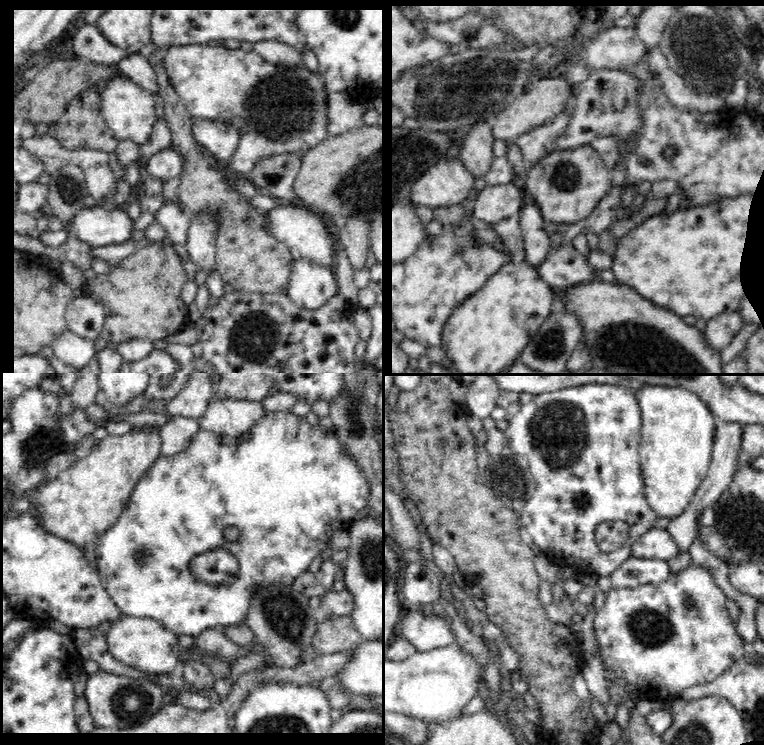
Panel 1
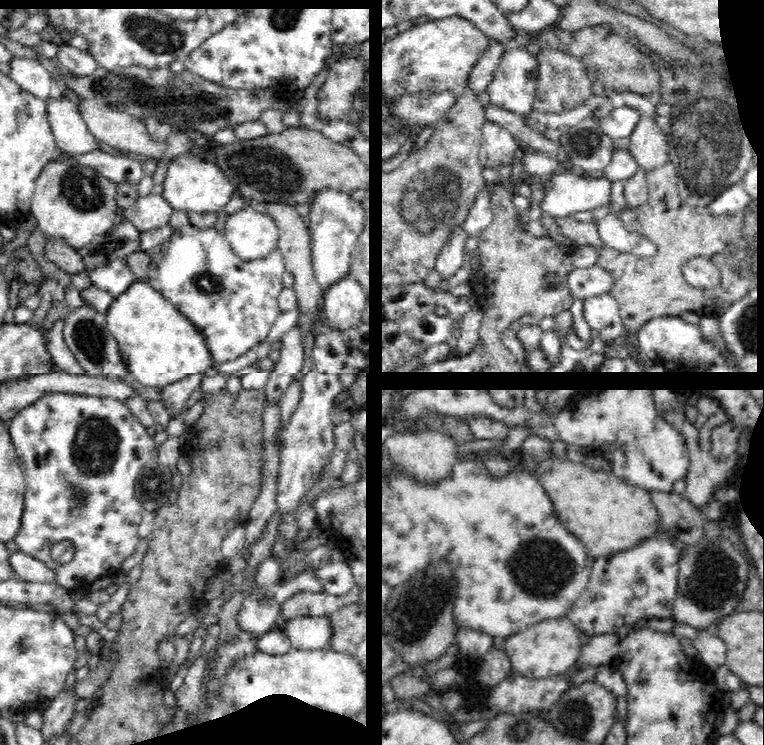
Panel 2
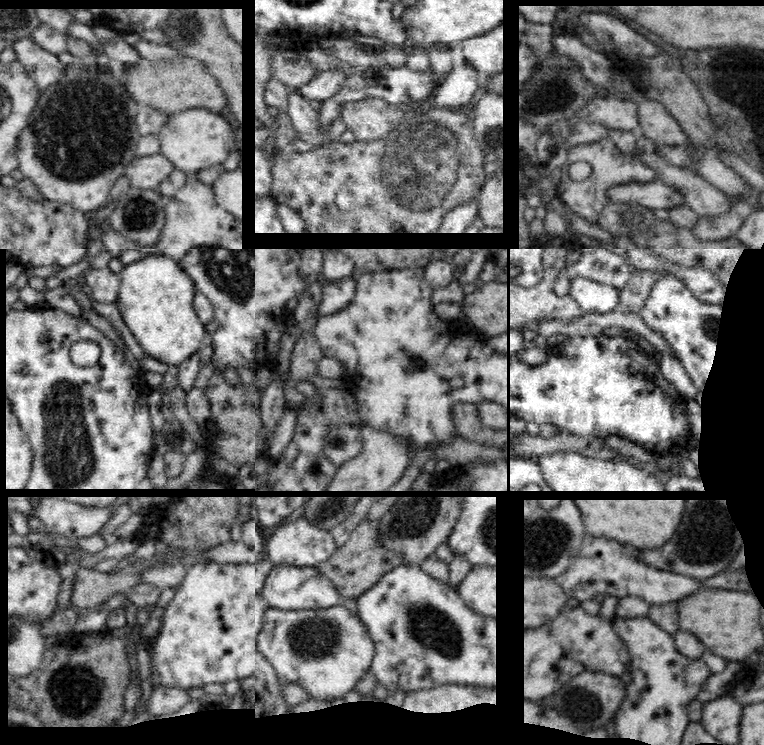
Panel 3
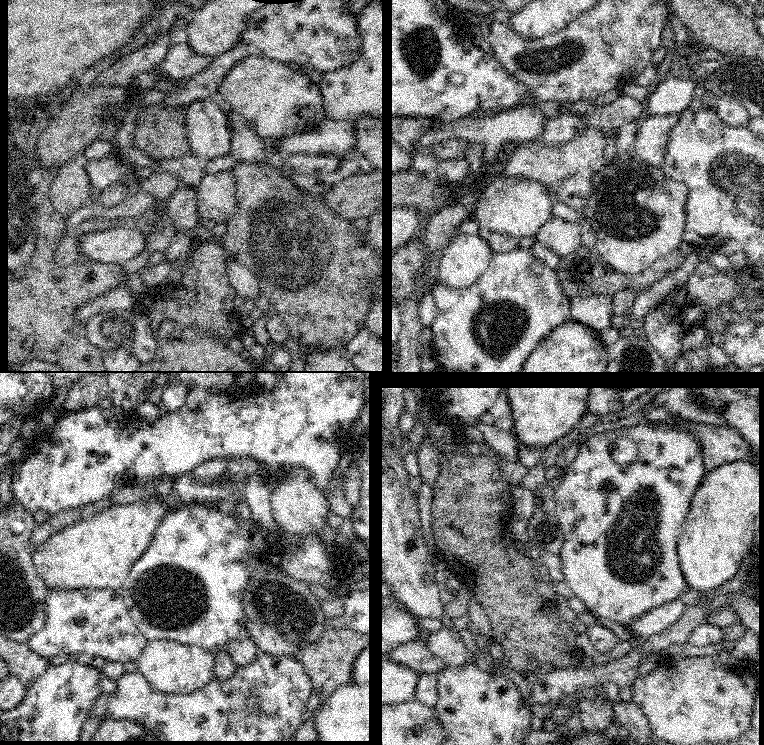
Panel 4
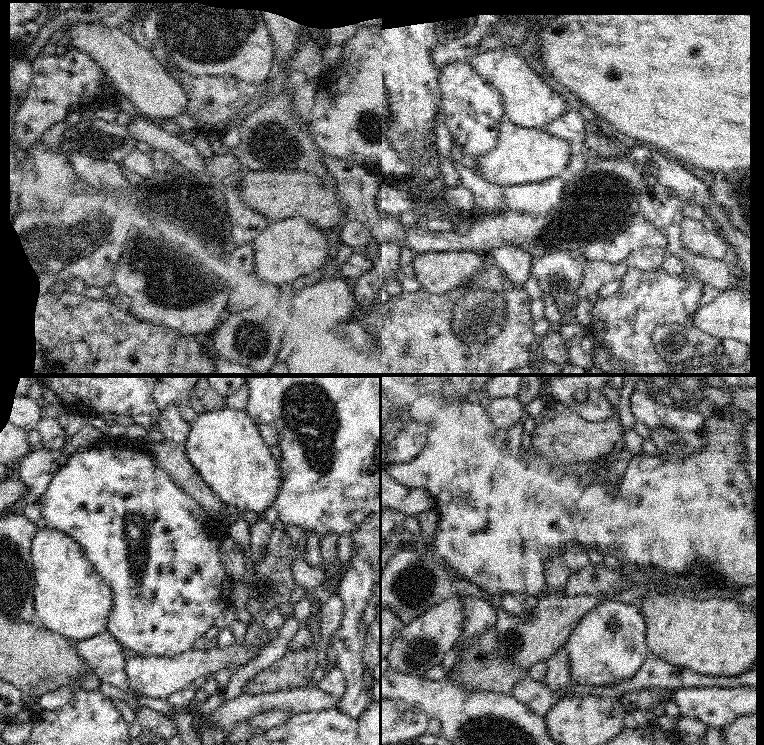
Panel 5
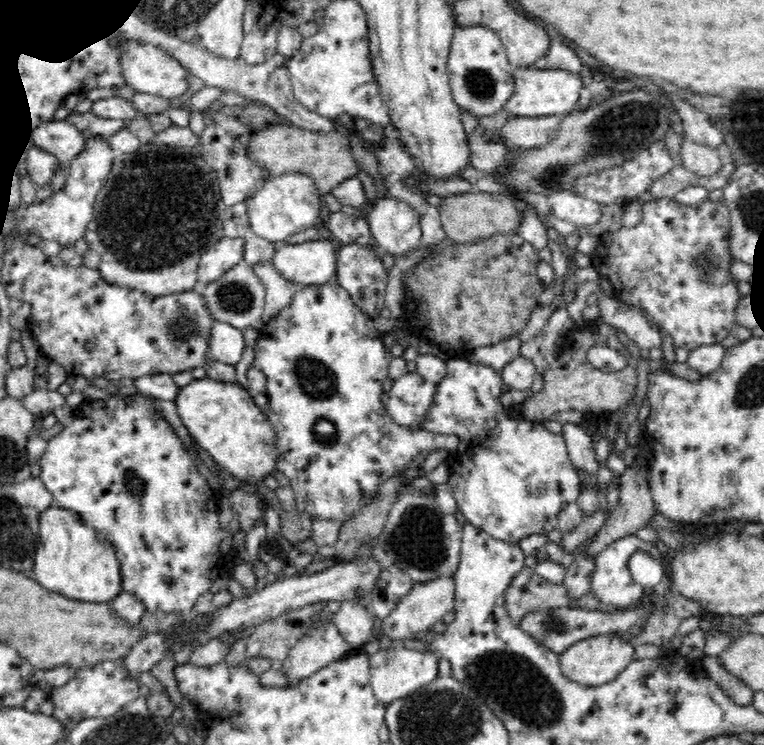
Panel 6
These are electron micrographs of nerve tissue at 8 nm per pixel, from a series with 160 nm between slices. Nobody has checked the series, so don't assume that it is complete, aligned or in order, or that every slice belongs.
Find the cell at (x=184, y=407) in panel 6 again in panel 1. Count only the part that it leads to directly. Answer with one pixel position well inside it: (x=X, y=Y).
(x=484, y=333)

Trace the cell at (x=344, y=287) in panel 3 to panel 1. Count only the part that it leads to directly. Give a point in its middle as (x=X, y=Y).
(x=310, y=285)

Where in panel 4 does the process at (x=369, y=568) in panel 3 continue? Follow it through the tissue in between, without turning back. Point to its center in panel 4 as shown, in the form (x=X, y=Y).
(x=328, y=664)

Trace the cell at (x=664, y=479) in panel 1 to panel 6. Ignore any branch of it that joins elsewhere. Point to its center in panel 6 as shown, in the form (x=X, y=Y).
(x=71, y=561)

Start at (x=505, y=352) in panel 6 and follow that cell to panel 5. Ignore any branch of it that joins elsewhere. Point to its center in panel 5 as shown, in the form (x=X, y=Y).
(x=508, y=383)

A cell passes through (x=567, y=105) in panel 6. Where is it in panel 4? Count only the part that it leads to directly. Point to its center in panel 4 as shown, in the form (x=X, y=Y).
(x=275, y=101)

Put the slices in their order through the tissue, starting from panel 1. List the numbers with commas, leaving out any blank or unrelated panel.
1, 2, 4, 3, 5, 6

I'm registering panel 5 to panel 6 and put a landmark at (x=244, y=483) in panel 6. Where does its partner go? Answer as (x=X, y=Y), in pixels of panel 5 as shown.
(x=243, y=524)

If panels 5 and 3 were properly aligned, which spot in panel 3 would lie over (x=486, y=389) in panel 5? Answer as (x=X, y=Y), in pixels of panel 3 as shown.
(x=423, y=259)

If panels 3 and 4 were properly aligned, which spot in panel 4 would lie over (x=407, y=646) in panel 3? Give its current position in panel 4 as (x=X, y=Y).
(x=268, y=714)

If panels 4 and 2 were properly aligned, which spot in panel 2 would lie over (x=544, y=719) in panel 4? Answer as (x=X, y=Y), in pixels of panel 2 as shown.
(x=167, y=668)

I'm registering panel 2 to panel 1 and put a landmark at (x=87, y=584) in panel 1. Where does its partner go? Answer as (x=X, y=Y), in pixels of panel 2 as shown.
(x=599, y=589)

